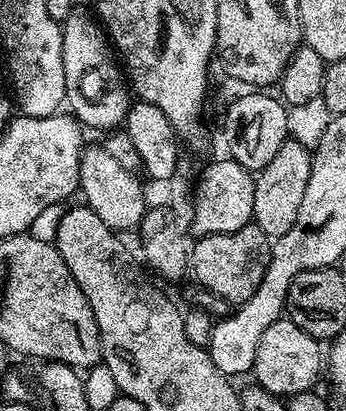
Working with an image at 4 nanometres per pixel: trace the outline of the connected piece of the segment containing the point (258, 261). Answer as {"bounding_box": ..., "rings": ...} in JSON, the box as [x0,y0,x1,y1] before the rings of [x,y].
{"bounding_box":[190,223,272,306],"rings":[[[250,223],[242,230],[226,234],[199,237],[190,248],[190,272],[196,275],[199,287],[212,293],[217,301],[229,300],[232,306],[245,304],[258,290],[266,274],[266,266],[272,257],[270,238],[255,223]]]}

